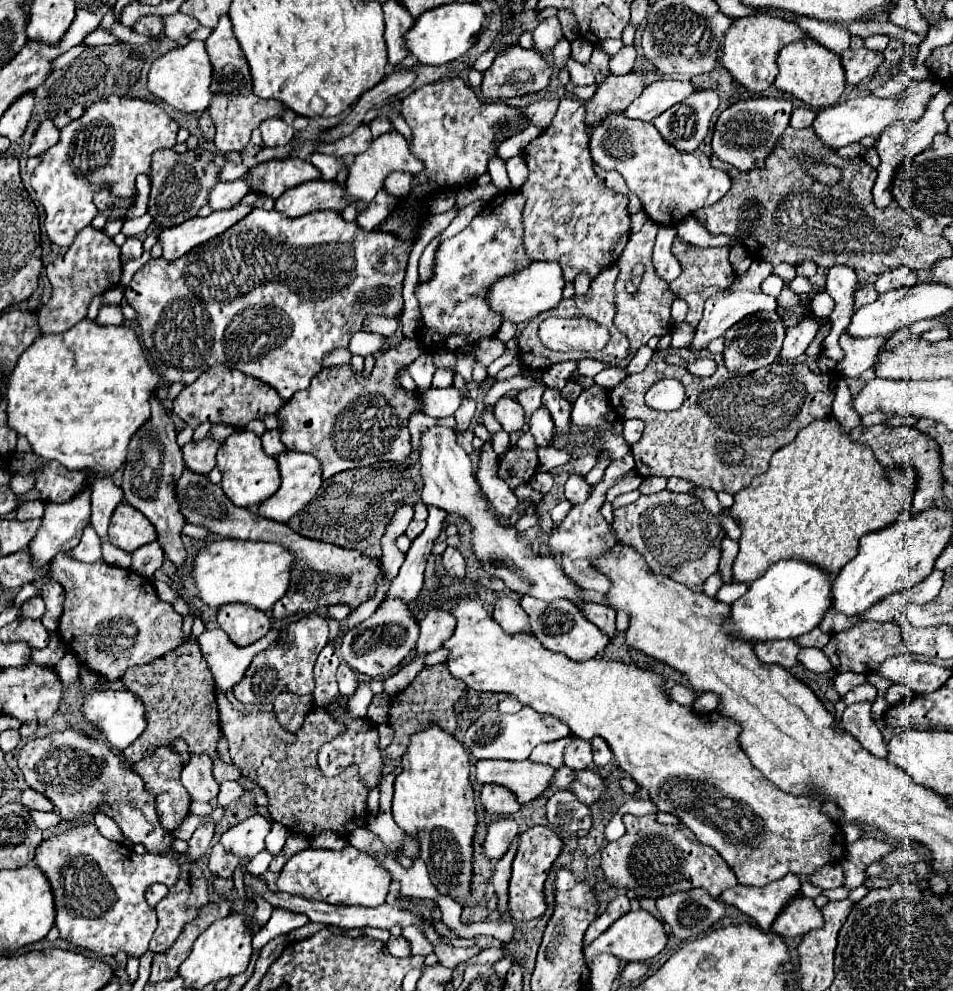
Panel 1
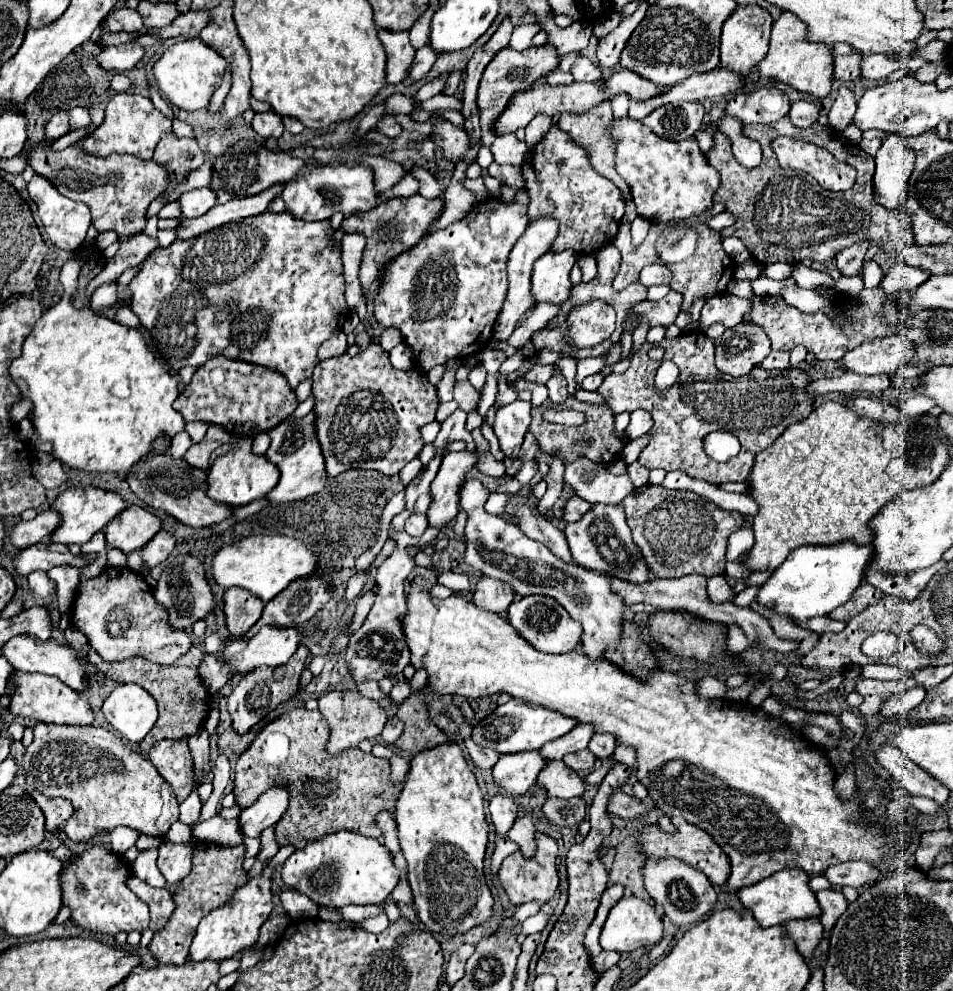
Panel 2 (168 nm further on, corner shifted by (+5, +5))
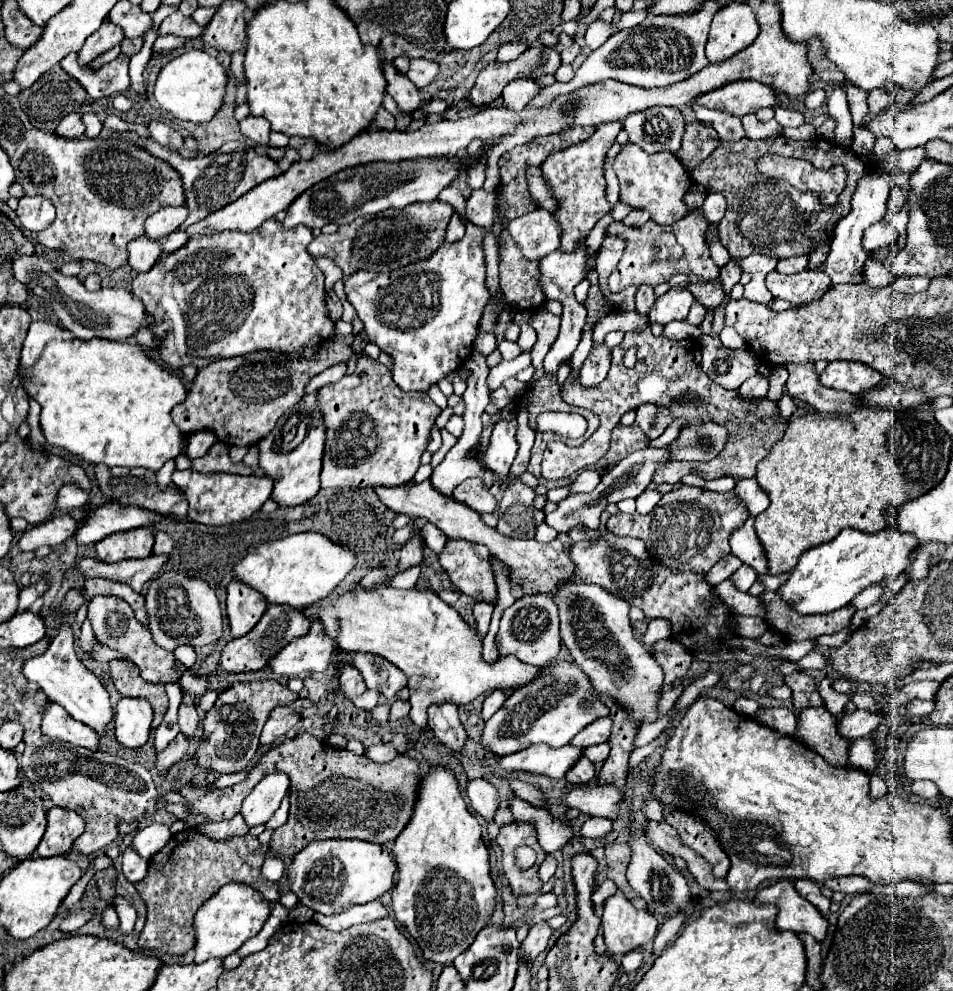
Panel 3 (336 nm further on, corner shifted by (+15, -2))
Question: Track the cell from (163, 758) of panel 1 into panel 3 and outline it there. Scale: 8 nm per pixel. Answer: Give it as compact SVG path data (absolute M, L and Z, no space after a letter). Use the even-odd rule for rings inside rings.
M178 734L162 752L158 752L158 760L156 760L158 772L166 774L166 770L172 764L176 764L176 762L180 762L184 758L186 750L188 750L188 738L184 734Z

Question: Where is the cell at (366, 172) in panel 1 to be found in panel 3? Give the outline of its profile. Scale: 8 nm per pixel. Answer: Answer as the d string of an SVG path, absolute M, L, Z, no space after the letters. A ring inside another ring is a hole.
M448 186L448 188L444 188L444 192L442 192L438 198L444 200L444 202L450 202L450 204L454 206L454 210L458 212L460 220L462 220L464 224L468 224L468 216L466 216L466 198L462 196L460 190L456 190L454 186Z

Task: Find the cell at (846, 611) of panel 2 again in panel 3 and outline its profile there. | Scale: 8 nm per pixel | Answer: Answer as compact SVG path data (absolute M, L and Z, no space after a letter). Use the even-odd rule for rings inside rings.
M762 592L762 606L766 608L766 622L772 630L780 632L786 640L806 640L818 638L822 634L834 634L846 628L856 612L852 604L830 612L830 614L804 614L800 616L790 604L786 604L778 592Z

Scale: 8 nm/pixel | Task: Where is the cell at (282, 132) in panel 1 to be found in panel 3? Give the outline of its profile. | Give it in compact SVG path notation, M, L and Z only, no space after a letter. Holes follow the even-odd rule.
M248 116L240 122L242 134L256 142L256 144L268 144L268 134L270 134L270 124L266 118L256 118L256 116Z

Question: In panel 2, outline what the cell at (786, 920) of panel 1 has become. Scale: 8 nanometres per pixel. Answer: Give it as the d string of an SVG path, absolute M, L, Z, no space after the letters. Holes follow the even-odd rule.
M810 917L810 919L792 919L792 921L786 921L784 923L784 929L788 931L788 935L794 939L798 951L808 957L814 947L818 945L818 941L822 939L822 925L818 919Z

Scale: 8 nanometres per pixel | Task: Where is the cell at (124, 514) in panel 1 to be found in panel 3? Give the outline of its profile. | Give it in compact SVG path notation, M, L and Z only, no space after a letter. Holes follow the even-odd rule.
M140 528L136 532L118 532L96 544L96 554L100 562L112 564L130 558L152 556L154 534L150 528Z

